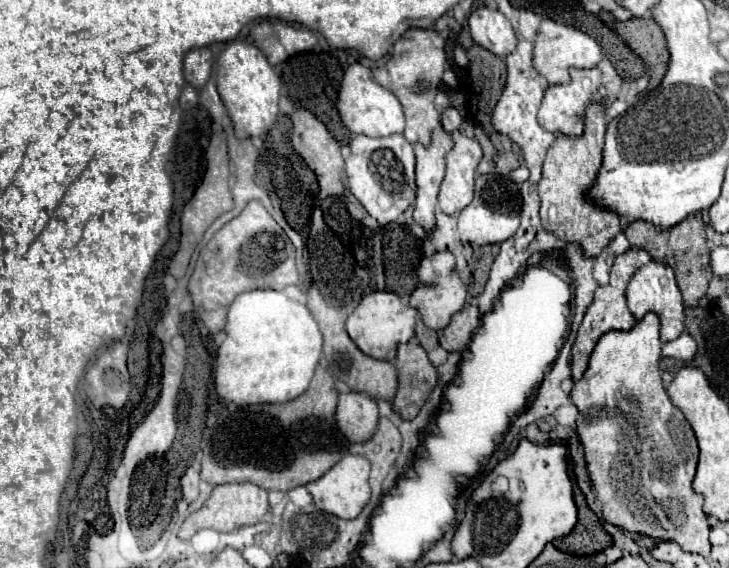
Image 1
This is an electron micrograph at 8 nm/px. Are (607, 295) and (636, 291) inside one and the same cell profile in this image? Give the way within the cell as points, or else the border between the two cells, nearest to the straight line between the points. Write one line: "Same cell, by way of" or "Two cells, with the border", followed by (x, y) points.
Two cells, with the border (636, 321), (636, 318), (631, 314), (627, 306), (626, 289), (629, 285), (629, 280), (631, 280), (633, 274), (638, 269)

